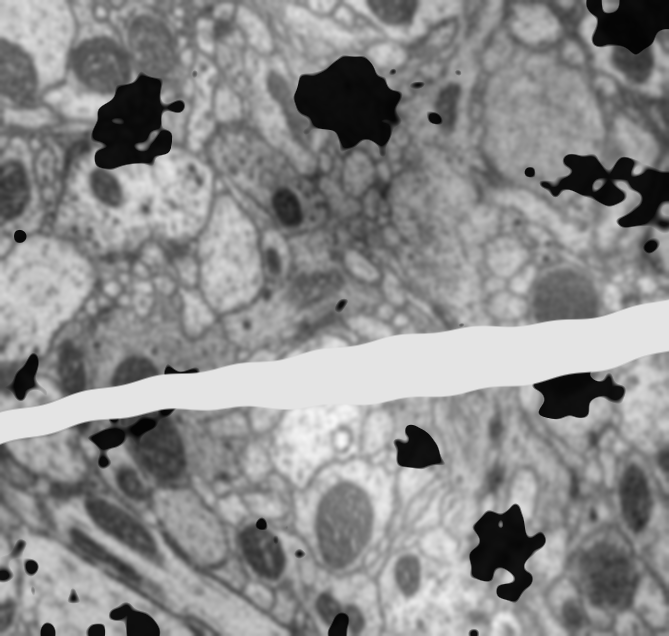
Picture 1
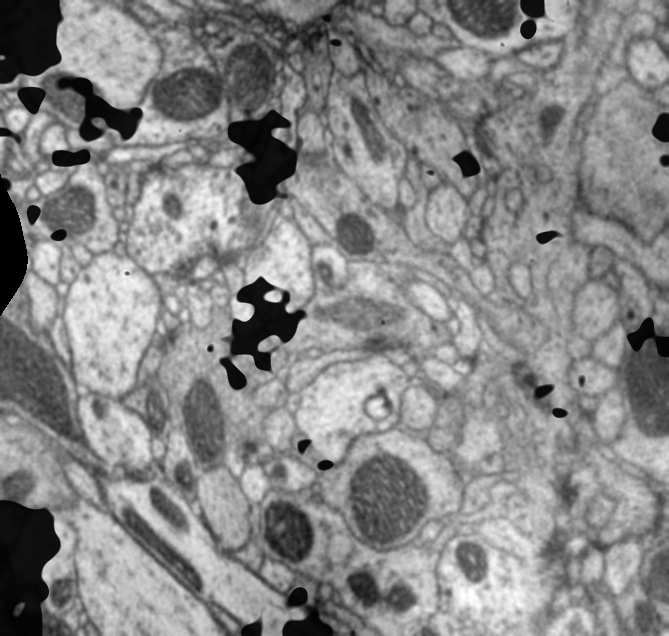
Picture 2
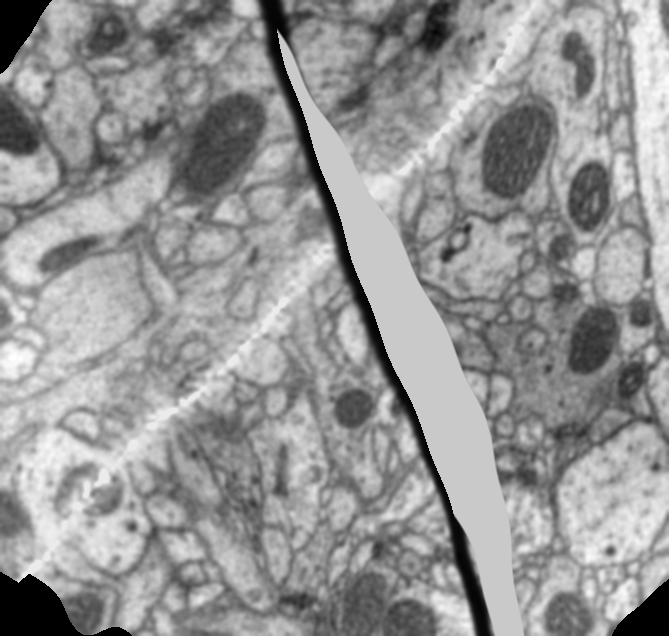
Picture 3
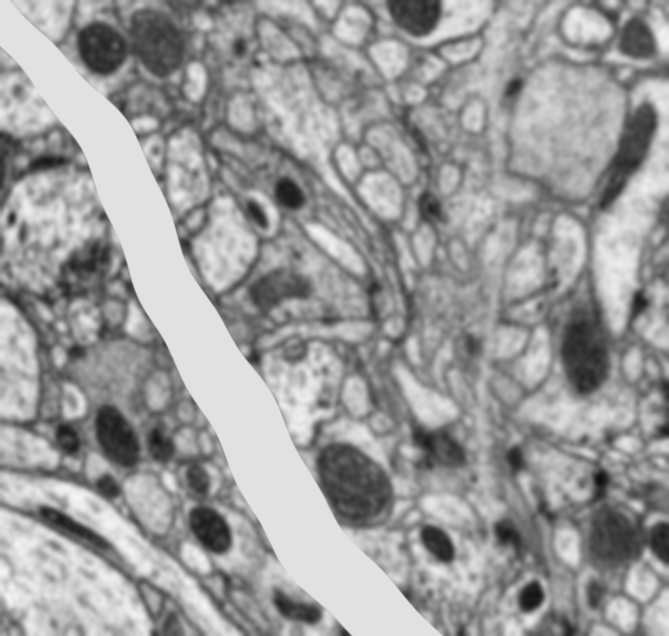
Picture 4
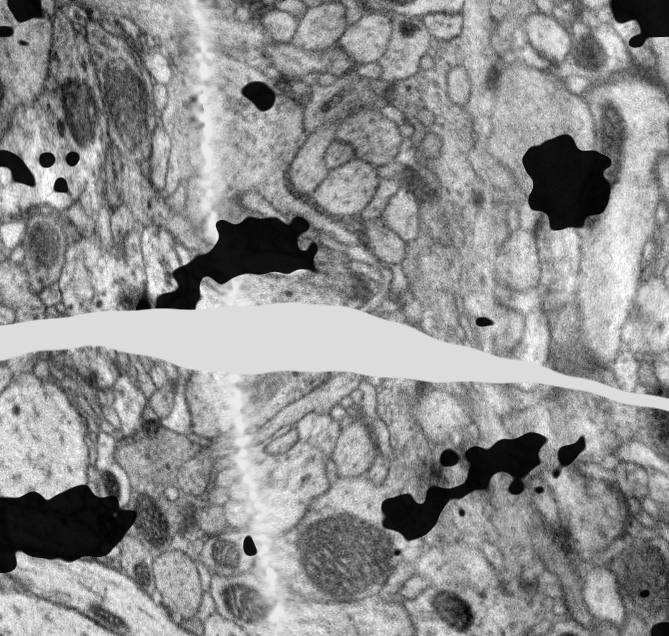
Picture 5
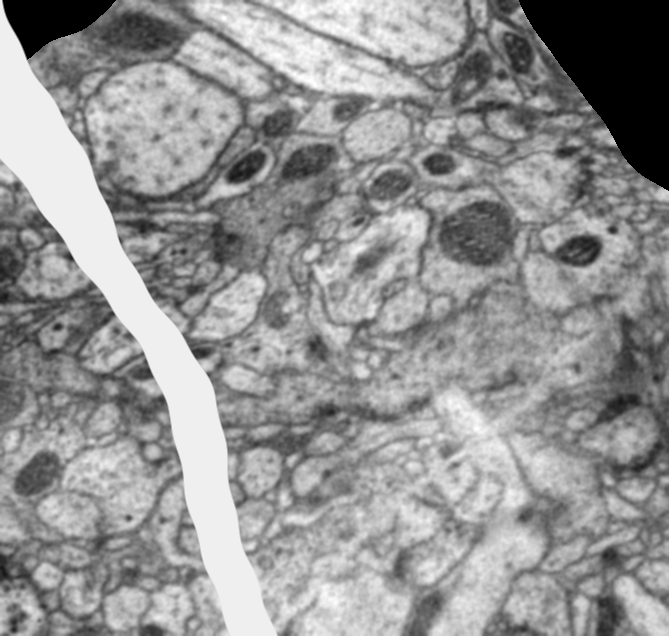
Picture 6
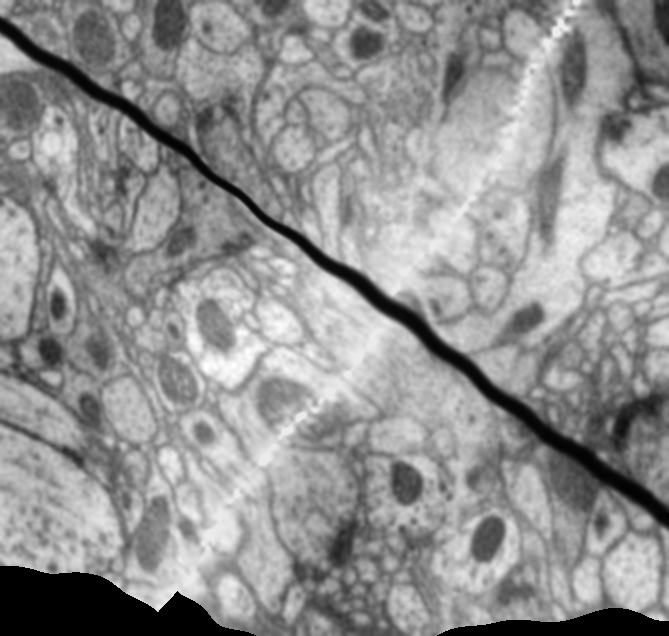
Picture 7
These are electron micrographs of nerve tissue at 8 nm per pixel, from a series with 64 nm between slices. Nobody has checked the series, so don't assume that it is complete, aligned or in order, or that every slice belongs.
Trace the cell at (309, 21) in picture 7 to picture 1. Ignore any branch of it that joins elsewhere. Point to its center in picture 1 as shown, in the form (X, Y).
(393, 57)

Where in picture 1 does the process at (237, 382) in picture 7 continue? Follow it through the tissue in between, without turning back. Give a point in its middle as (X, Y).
(302, 448)

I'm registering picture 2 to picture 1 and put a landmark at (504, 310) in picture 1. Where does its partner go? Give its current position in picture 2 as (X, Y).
(590, 382)

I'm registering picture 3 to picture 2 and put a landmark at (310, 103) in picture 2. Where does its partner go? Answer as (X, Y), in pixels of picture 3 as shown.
(327, 539)

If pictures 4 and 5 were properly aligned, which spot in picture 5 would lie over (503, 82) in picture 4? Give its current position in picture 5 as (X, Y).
(482, 65)

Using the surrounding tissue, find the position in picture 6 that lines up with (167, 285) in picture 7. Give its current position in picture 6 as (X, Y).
(304, 263)

